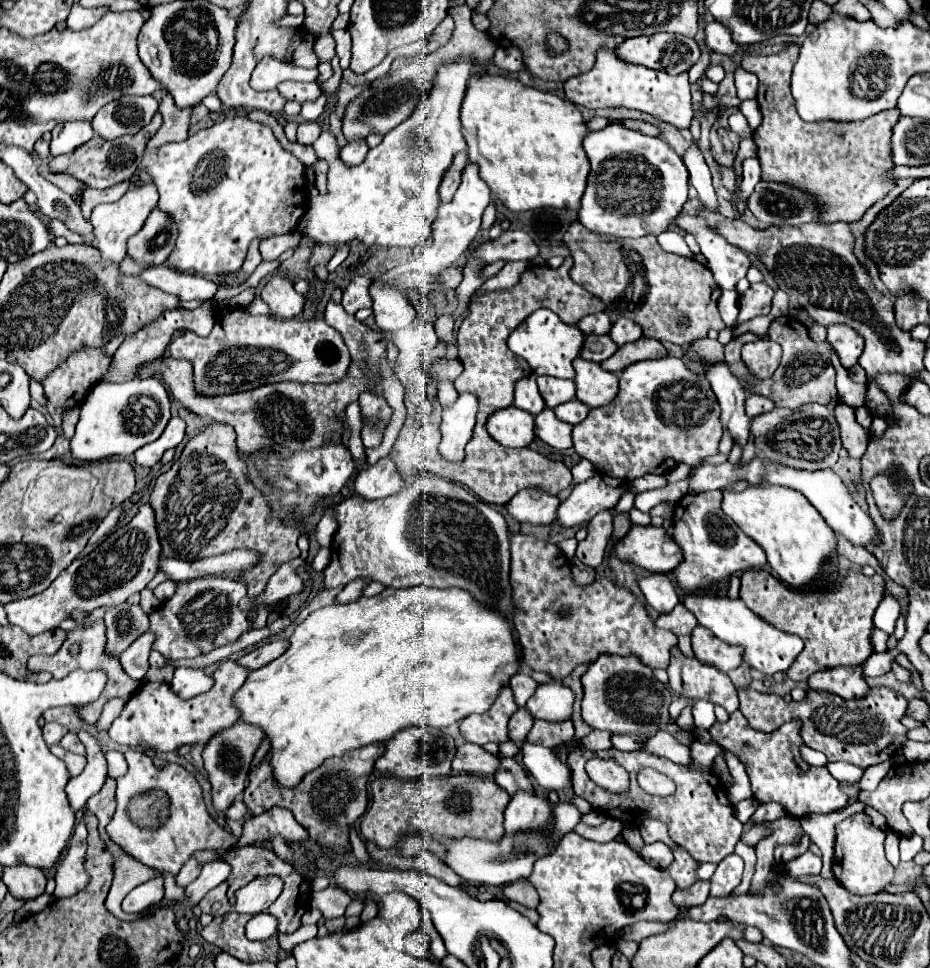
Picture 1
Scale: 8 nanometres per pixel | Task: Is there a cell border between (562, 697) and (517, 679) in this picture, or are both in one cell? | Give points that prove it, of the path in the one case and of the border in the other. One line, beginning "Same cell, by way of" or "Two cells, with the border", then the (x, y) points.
Two cells, with the border (525, 708), (526, 702), (528, 702), (528, 700), (534, 695), (534, 692), (536, 692), (540, 684)

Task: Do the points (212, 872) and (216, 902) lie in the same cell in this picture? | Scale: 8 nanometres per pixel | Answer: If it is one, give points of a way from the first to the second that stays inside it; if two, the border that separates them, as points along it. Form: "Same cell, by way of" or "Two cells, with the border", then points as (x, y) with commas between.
Two cells, with the border (198, 905), (198, 902), (210, 890), (226, 881)

